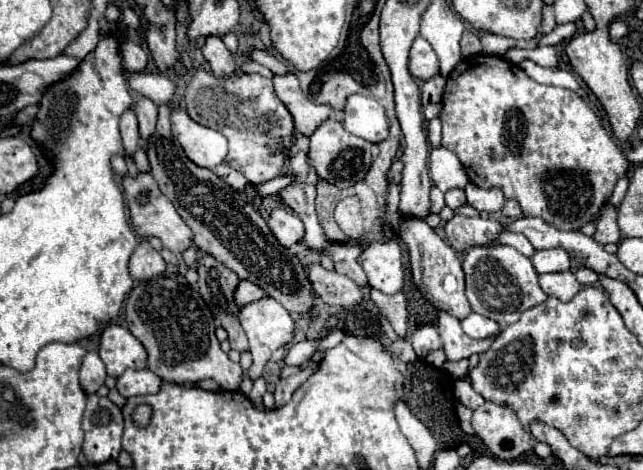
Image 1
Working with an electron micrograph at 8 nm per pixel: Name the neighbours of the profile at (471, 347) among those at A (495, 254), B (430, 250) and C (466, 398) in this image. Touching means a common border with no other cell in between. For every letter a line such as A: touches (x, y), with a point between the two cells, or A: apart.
A: apart
B: touches (450, 314)
C: apart

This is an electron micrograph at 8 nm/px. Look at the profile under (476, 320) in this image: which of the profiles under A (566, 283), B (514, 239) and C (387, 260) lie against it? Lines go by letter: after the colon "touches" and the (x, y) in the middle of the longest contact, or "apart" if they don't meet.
A: apart
B: apart
C: apart

